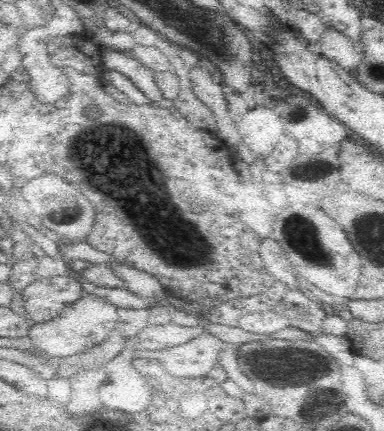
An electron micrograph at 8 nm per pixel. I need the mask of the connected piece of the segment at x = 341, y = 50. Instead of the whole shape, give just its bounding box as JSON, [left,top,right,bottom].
[310,26,365,74]

